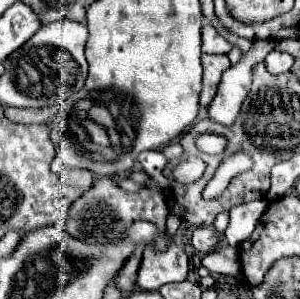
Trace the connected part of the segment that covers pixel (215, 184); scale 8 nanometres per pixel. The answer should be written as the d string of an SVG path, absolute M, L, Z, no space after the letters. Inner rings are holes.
M238 152L238 154L234 154L234 156L228 156L228 158L222 162L222 166L216 170L214 178L208 182L208 186L206 186L206 190L204 190L204 198L210 200L210 198L216 198L218 194L222 194L224 188L230 184L230 180L232 180L236 174L240 174L240 172L244 172L244 170L248 170L248 168L252 168L252 160L250 160L248 154Z

